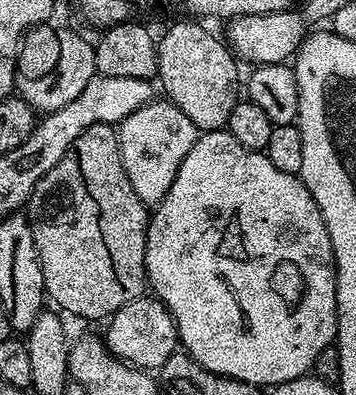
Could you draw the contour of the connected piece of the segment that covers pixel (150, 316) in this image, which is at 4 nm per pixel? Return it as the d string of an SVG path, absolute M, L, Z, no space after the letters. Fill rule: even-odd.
M143 296L124 304L116 313L110 315L105 326L106 349L129 366L136 366L147 372L161 370L168 356L175 354L180 346L174 317L164 303L153 296Z

